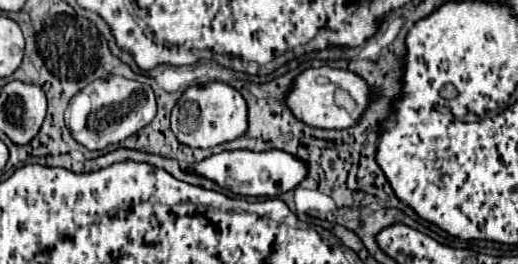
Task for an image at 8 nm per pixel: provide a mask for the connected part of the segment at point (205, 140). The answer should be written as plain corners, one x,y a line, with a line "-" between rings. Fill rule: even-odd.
225,82
191,86
183,92
171,112
171,130
175,138
189,148
213,148
217,144
237,140
247,132
247,102

